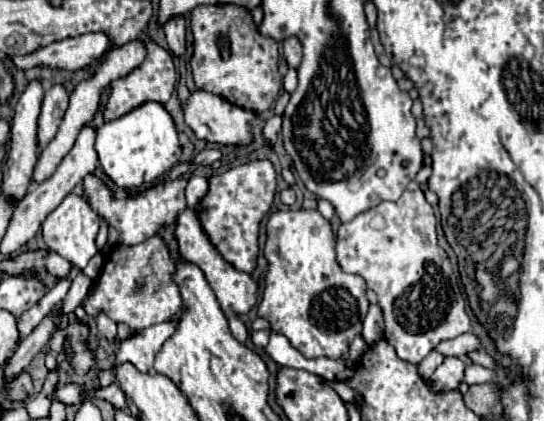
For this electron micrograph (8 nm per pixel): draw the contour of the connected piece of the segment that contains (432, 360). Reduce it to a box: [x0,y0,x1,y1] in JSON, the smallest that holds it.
[418,350,444,378]

